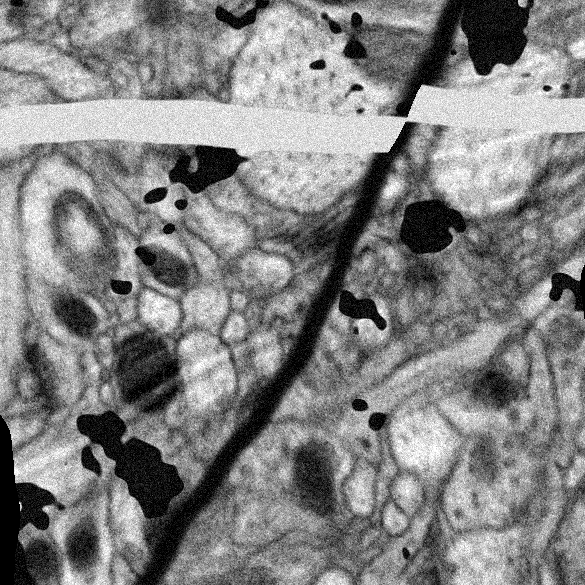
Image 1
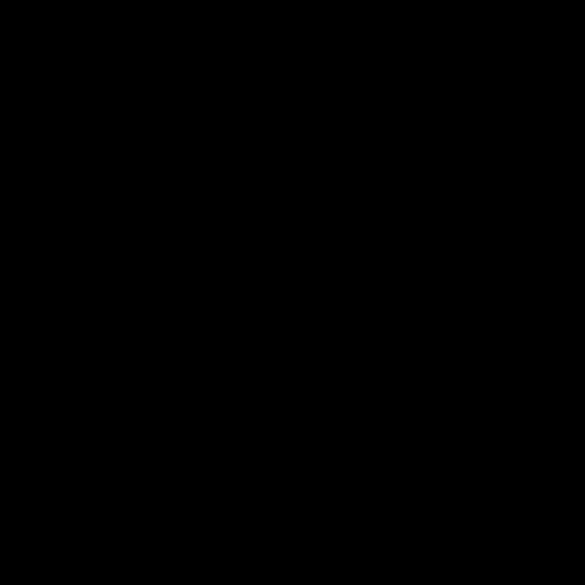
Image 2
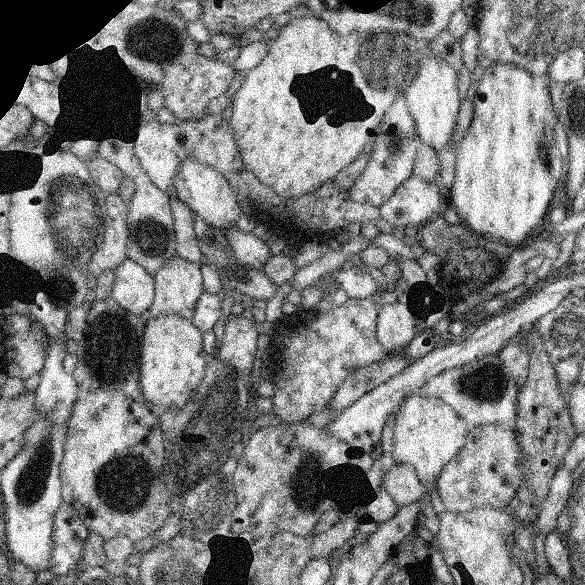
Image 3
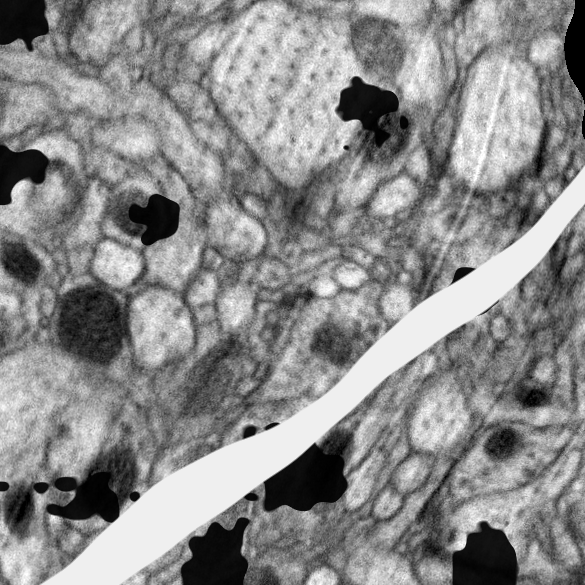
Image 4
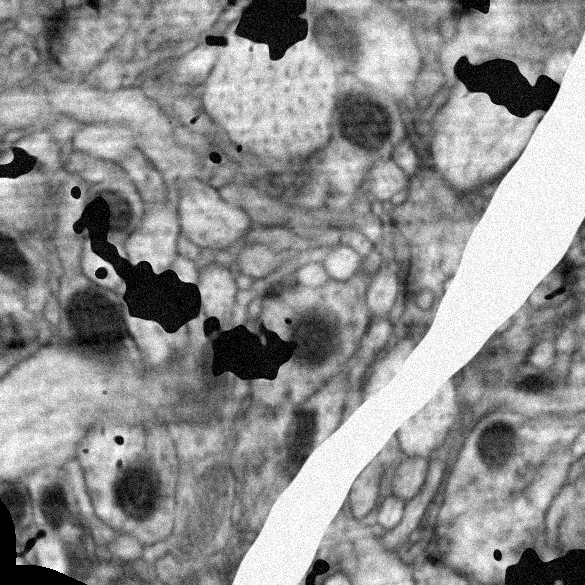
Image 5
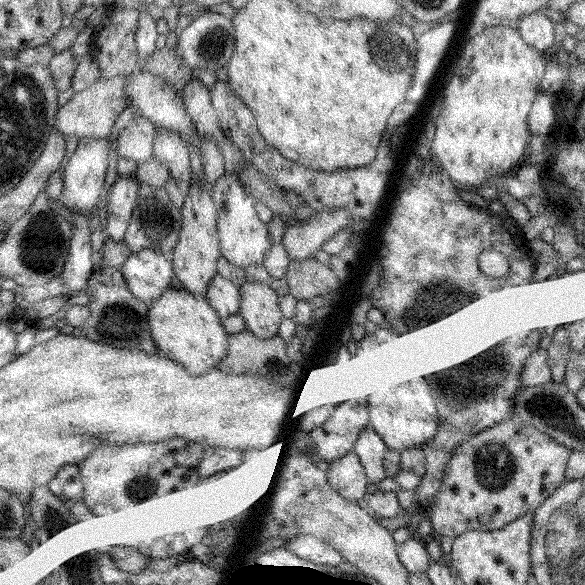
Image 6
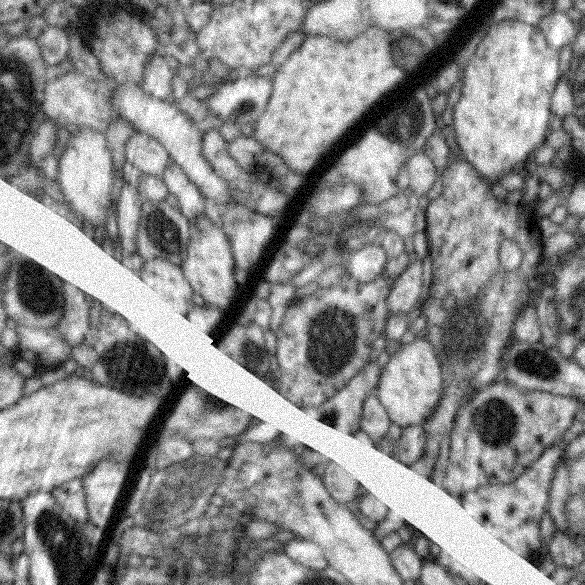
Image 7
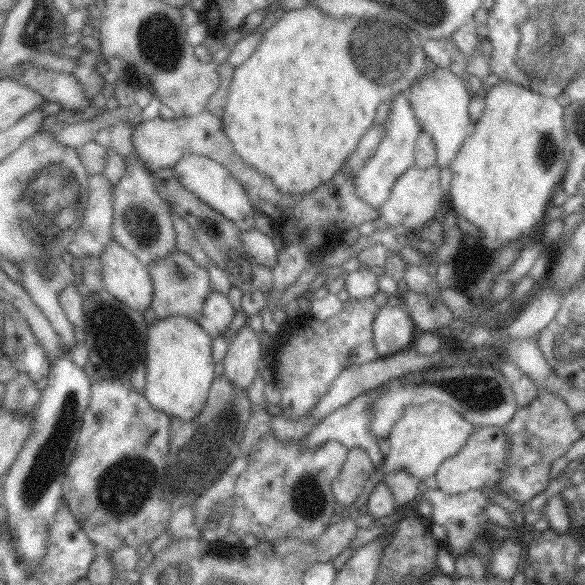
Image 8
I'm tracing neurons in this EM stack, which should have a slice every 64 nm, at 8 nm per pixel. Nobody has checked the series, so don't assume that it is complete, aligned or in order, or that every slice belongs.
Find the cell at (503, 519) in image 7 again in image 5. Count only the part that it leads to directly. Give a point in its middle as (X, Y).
(491, 545)

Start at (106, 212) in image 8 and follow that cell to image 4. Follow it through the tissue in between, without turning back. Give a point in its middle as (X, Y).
(86, 232)

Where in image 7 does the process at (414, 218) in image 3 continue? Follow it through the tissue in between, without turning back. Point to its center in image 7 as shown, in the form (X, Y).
(421, 173)

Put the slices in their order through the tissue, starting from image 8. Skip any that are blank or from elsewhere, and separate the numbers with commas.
8, 3, 1, 4, 5, 7, 6

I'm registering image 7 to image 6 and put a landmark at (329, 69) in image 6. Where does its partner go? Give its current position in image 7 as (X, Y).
(354, 87)

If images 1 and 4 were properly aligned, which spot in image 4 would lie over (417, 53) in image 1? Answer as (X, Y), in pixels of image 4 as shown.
(399, 48)

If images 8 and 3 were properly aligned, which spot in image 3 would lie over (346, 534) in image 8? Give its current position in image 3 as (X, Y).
(344, 532)

